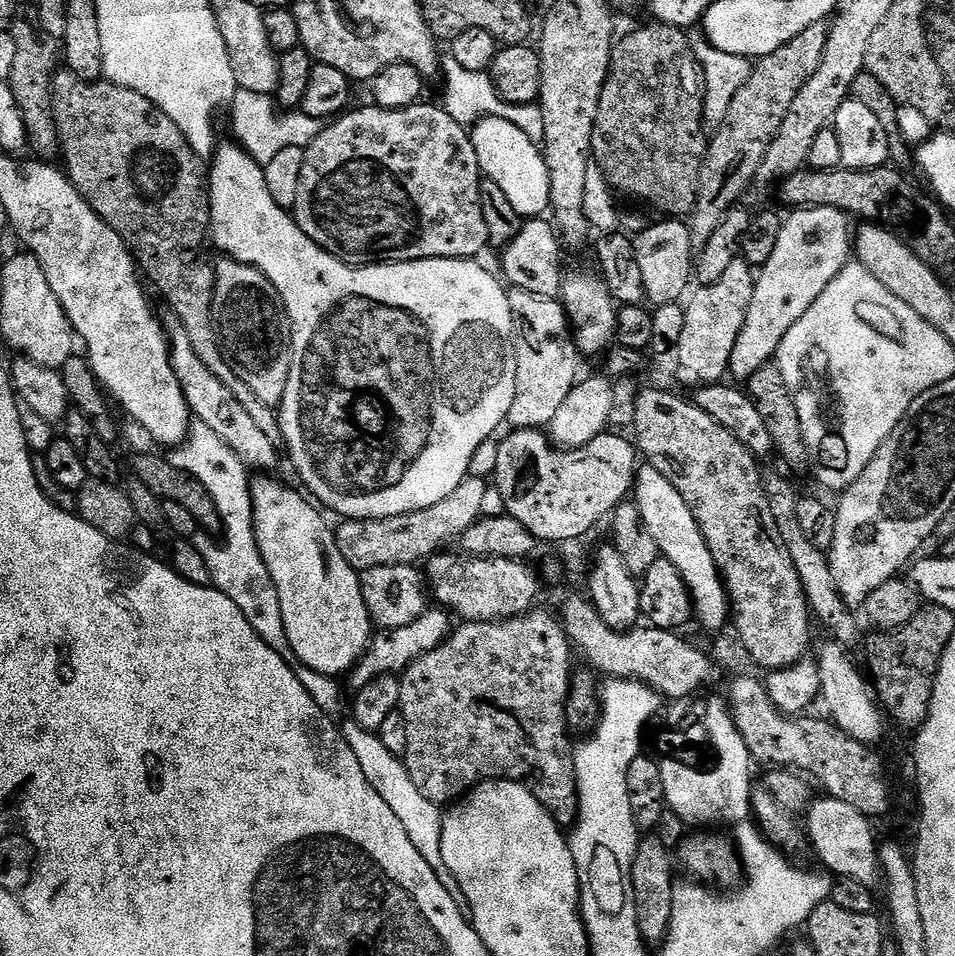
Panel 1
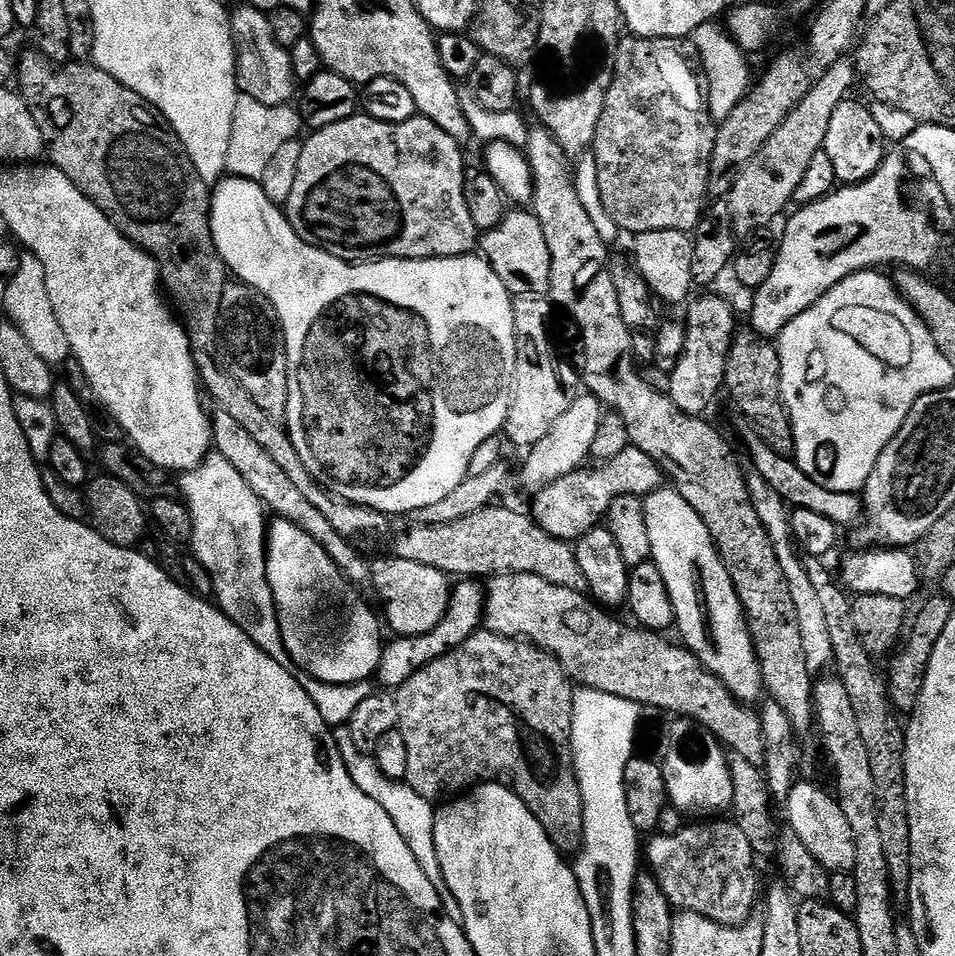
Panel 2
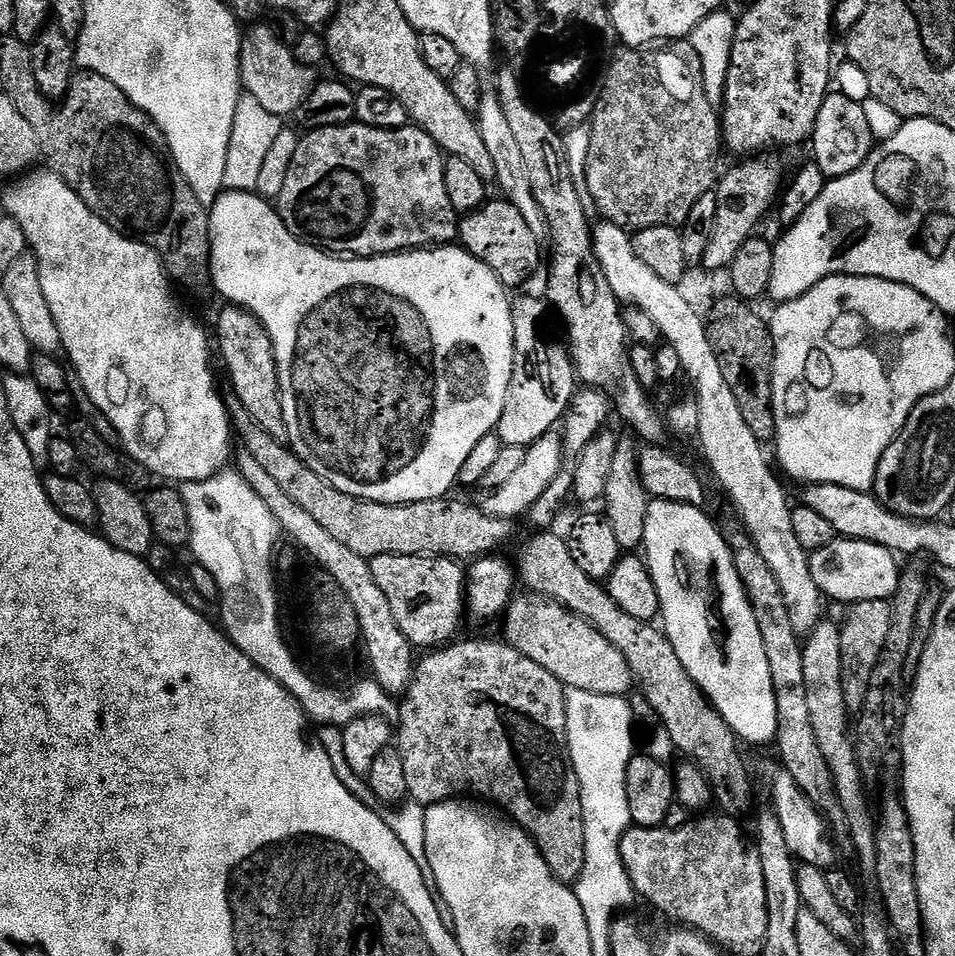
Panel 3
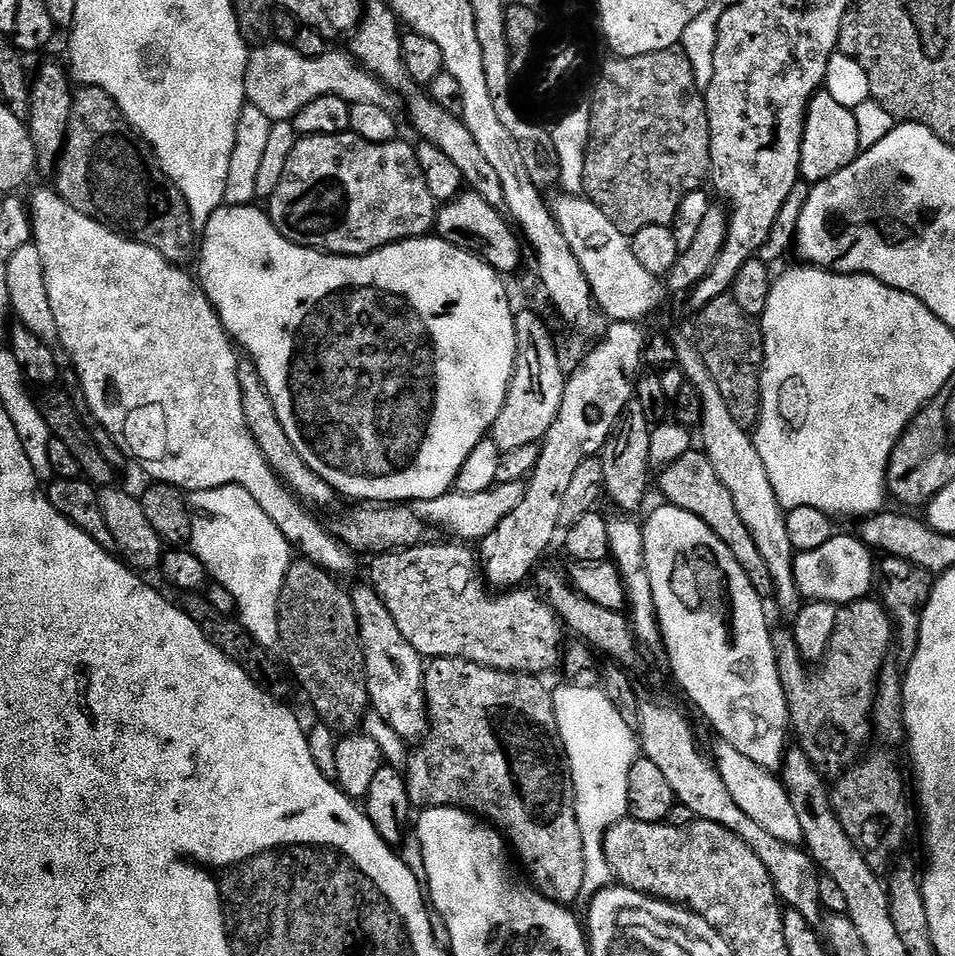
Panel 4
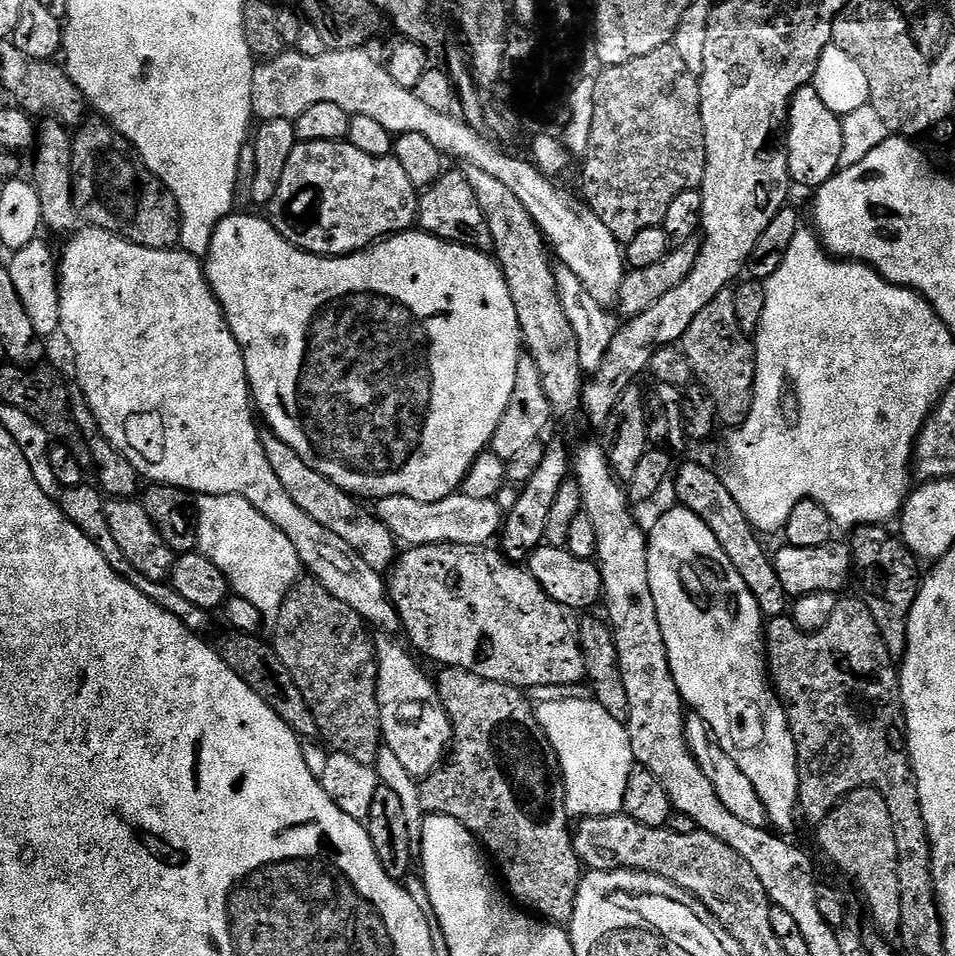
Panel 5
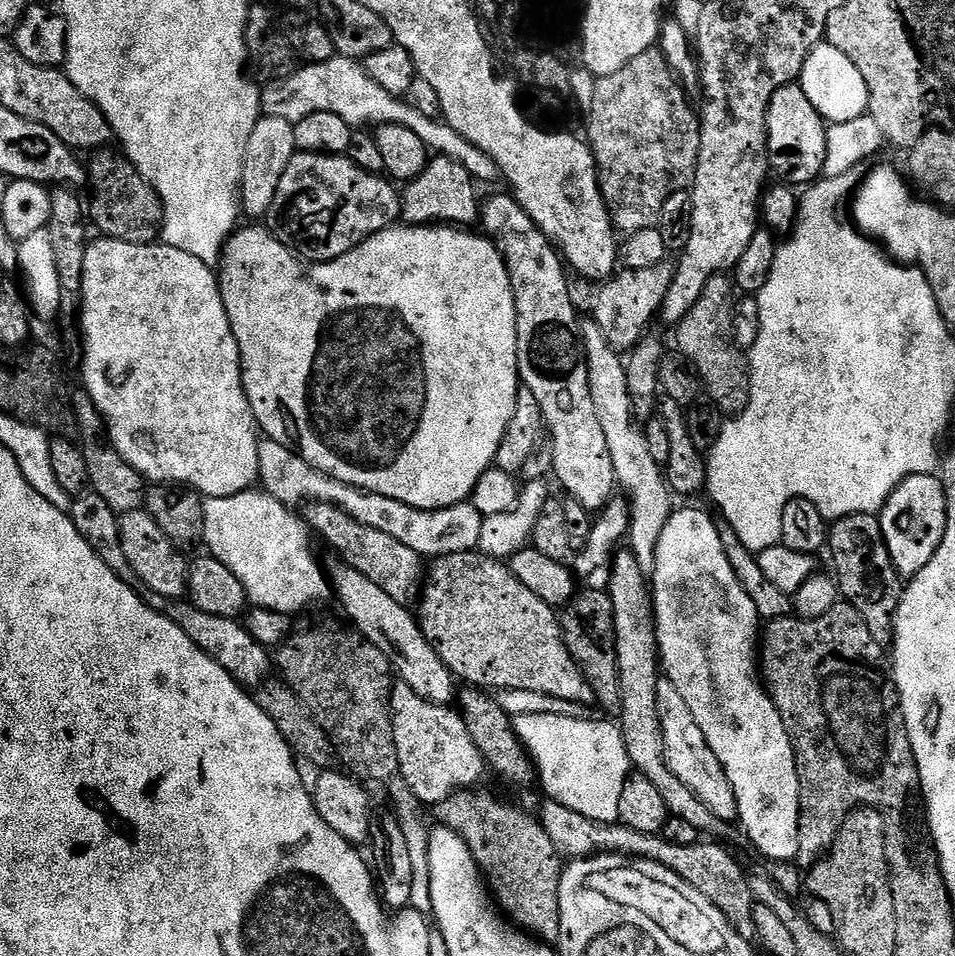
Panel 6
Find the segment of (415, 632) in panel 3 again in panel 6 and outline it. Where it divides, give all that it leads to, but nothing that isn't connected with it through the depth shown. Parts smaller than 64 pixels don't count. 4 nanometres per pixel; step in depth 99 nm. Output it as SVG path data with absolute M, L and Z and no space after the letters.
M479 550L470 552L459 552L458 554L446 554L445 556L437 556L427 565L422 591L418 601L418 619L420 629L426 634L426 638L432 643L432 648L438 654L438 658L442 658L442 662L453 674L457 681L463 682L468 686L475 686L481 690L493 690L492 688L500 688L499 690L530 690L537 691L539 694L552 695L554 698L565 699L567 702L576 702L580 704L591 705L593 703L592 691L586 682L586 678L582 674L582 670L578 670L578 666L574 662L574 658L570 654L570 650L566 650L566 642L564 635L560 629L560 617L557 609L552 608L546 602L542 602L542 598L538 598L538 594L533 594L526 586L522 586L522 582L518 582L518 578L514 578L511 567L505 561L495 560L489 556L485 556Z

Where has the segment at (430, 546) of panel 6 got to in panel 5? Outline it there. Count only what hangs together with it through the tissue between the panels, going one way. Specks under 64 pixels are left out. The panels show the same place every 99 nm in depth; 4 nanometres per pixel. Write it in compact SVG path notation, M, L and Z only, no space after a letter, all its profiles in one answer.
M453 494L435 500L422 502L405 496L382 496L375 501L374 515L392 531L392 535L404 546L418 544L474 544L487 545L497 539L505 520L505 513L496 500L470 498Z

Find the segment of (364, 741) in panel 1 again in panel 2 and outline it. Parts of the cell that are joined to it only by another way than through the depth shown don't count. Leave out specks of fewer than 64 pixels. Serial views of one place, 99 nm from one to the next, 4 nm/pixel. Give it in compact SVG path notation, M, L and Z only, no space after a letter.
M347 726L333 727L332 737L342 754L342 762L346 764L350 778L354 780L355 788L359 790L361 796L374 798L374 802L378 806L382 806L385 817L392 822L392 827L398 830L398 834L402 838L406 838L408 852L414 854L416 867L422 870L422 874L426 878L430 878L430 886L434 886L434 890L438 890L438 898L442 902L444 913L451 920L460 920L458 898L454 898L454 894L450 894L450 886L446 886L446 878L442 878L442 866L438 862L438 850L434 846L436 812L433 801L422 798L422 794L415 792L407 782L388 778L376 765L376 761L371 755L361 752L359 746L354 742L354 738L350 738L350 730Z

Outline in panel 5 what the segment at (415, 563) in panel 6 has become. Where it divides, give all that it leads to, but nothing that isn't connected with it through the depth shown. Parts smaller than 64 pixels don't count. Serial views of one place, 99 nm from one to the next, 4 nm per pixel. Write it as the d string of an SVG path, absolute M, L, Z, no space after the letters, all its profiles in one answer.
M271 430L265 431L260 437L262 446L266 450L266 459L274 469L274 474L278 474L278 479L282 482L286 494L294 498L294 502L301 510L306 510L314 522L321 526L326 526L326 530L332 531L337 538L342 538L354 551L370 566L370 570L384 574L395 564L398 555L398 541L392 535L381 520L377 520L371 511L363 508L361 501L351 492L343 492L337 484L330 482L318 470L314 470L282 438L278 438Z

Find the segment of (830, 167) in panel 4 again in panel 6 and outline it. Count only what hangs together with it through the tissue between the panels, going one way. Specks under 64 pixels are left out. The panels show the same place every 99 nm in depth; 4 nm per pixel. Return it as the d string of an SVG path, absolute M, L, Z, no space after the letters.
M799 83L787 84L782 86L782 90L778 90L770 98L770 106L766 110L766 146L768 147L768 166L773 173L776 172L781 181L789 186L807 186L822 176L823 163L826 160L826 144L827 130L829 125L818 114L818 110L814 110L814 106L810 106L810 100L806 98L806 94L801 90Z

